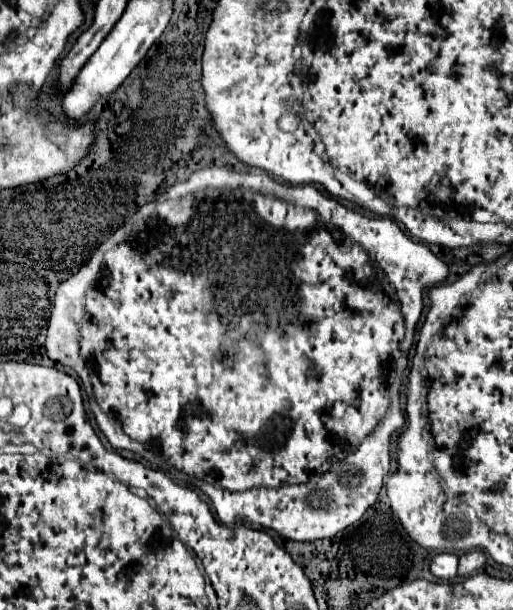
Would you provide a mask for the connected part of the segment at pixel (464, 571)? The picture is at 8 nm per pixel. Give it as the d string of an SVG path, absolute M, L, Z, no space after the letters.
M469 551L459 557L459 571L457 573L461 577L467 577L467 575L473 575L479 569L483 569L483 565L485 565L485 553L483 551Z

